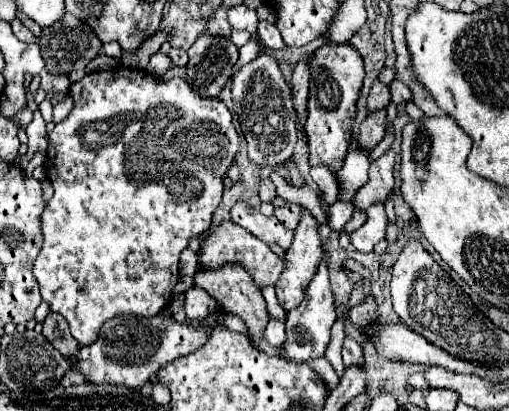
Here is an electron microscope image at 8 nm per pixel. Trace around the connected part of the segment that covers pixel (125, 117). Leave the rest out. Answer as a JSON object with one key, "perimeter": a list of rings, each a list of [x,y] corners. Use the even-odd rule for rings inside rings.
{"perimeter":[[[124,65],[108,71],[94,71],[84,75],[80,81],[76,81],[70,87],[70,95],[76,101],[72,113],[56,123],[52,133],[48,133],[48,157],[46,157],[46,175],[54,187],[54,197],[48,201],[46,211],[42,213],[42,233],[44,233],[44,247],[34,263],[34,277],[38,279],[42,299],[50,305],[54,313],[60,313],[68,325],[72,337],[80,345],[90,345],[96,341],[100,327],[104,321],[120,315],[120,313],[134,313],[142,317],[152,317],[160,309],[164,309],[172,299],[172,289],[178,283],[180,271],[180,253],[188,247],[188,241],[194,237],[200,237],[208,231],[212,223],[212,215],[216,207],[222,201],[222,177],[232,165],[236,153],[238,153],[238,133],[232,125],[232,113],[230,109],[218,99],[218,97],[200,97],[192,91],[192,87],[182,77],[174,77],[170,81],[160,81],[158,77],[146,73],[128,69]]]}

